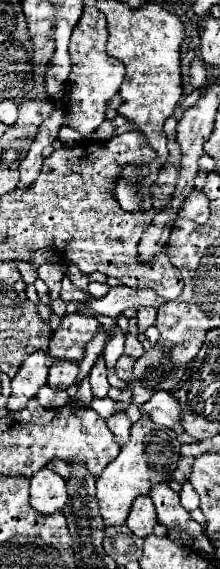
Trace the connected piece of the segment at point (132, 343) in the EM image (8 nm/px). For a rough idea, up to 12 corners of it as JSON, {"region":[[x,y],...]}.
{"region":[[129,319],[123,353],[139,359],[145,353],[137,339],[137,319]]}

